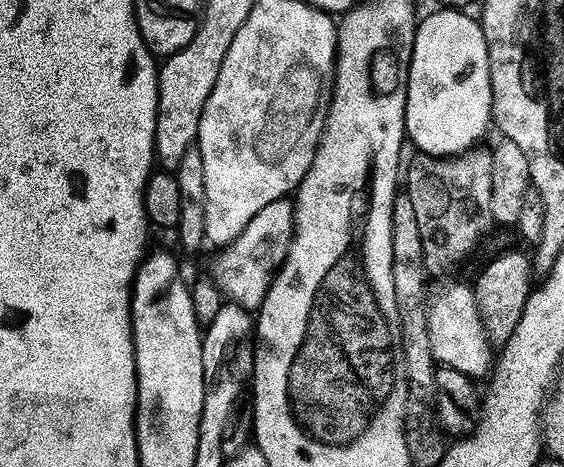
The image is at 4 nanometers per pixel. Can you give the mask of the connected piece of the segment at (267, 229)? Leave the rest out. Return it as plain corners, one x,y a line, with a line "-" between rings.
291,198
270,201
270,205
254,213
254,221
250,221
250,225
246,225
246,229
242,229
242,233
221,250
224,252
212,263
210,278
218,285
225,300
237,303
249,313
261,307
268,295
268,286
288,255
293,222
294,203

